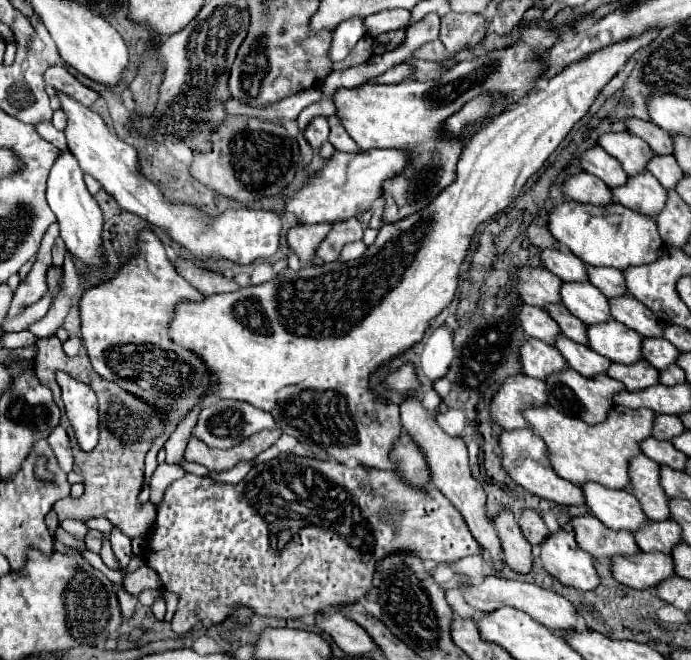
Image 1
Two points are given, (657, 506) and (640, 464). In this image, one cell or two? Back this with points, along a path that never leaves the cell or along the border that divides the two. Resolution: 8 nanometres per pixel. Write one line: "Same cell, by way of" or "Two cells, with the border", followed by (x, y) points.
Same cell, by way of (659, 505), (652, 485)

